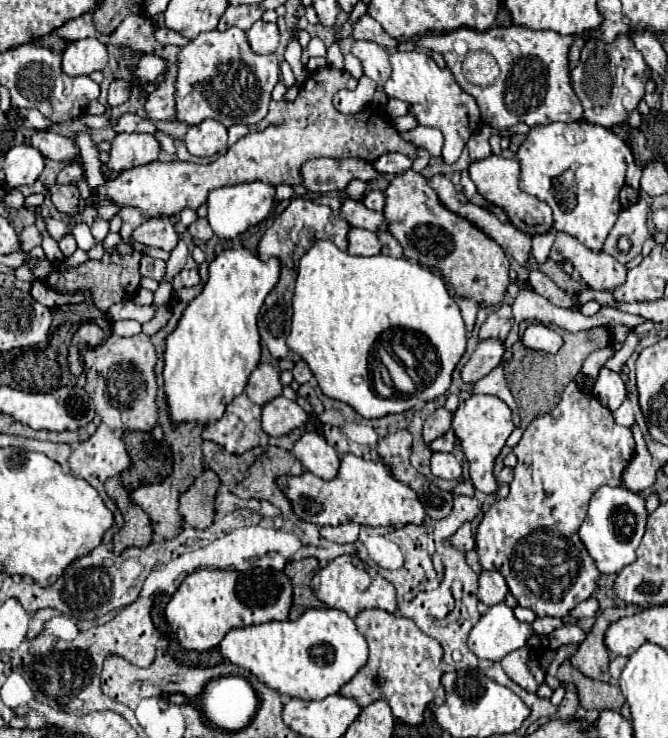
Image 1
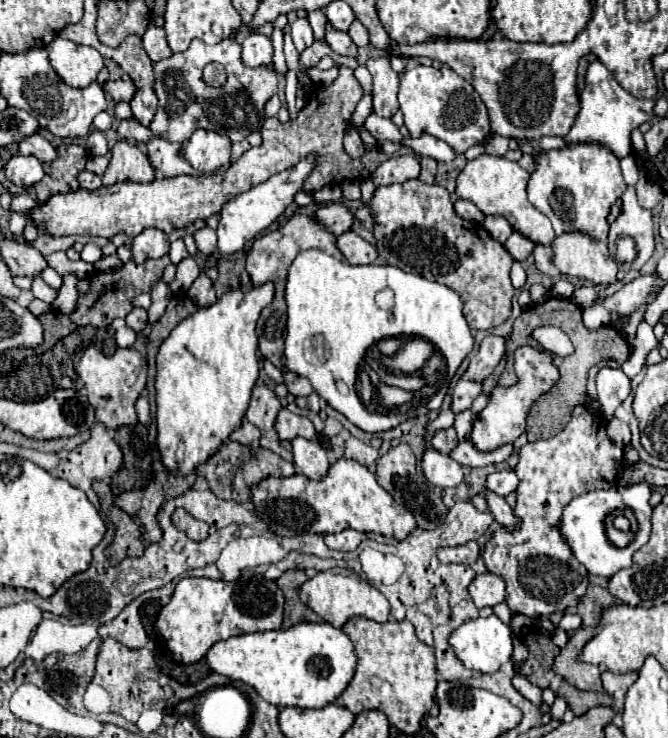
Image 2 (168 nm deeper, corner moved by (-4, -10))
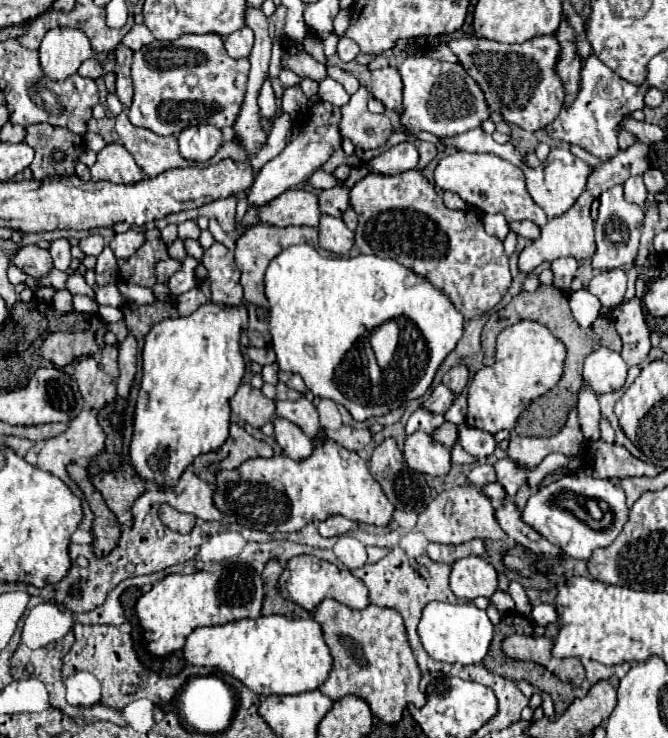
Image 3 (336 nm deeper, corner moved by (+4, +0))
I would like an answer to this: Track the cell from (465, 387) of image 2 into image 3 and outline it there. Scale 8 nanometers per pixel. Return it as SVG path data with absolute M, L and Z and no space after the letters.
M438 384L432 390L430 398L422 404L422 408L432 412L432 414L444 414L452 406L452 402L454 402L454 394L444 384Z

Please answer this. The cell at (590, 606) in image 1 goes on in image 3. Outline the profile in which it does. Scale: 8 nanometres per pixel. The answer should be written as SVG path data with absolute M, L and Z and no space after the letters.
M538 604L538 606L532 608L530 618L532 618L534 624L546 626L546 624L550 624L550 622L556 620L556 610L554 610L554 606L550 606L550 604Z

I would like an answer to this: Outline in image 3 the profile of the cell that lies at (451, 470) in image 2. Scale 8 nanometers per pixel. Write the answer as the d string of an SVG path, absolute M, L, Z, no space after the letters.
M414 432L404 442L406 464L422 474L446 476L450 472L450 450L426 432Z

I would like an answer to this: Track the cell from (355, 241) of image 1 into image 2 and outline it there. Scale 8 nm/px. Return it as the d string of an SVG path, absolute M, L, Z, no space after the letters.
M352 230L338 236L338 248L346 256L346 260L350 264L354 264L354 266L358 266L358 264L374 264L376 258L378 258L376 248L370 242L366 242L364 238L360 238Z

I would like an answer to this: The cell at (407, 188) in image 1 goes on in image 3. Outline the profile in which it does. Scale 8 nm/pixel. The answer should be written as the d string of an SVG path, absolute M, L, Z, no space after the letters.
M418 170L398 176L368 174L352 186L350 206L358 214L354 246L362 254L398 260L424 276L452 300L466 320L494 308L508 292L510 270L502 240L490 236L472 210L446 208L442 196Z

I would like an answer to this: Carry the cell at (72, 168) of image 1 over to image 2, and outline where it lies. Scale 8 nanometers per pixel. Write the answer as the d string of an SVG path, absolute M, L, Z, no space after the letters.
M82 170L78 174L78 182L80 182L80 188L84 188L84 190L98 190L102 186L102 180L88 170Z

